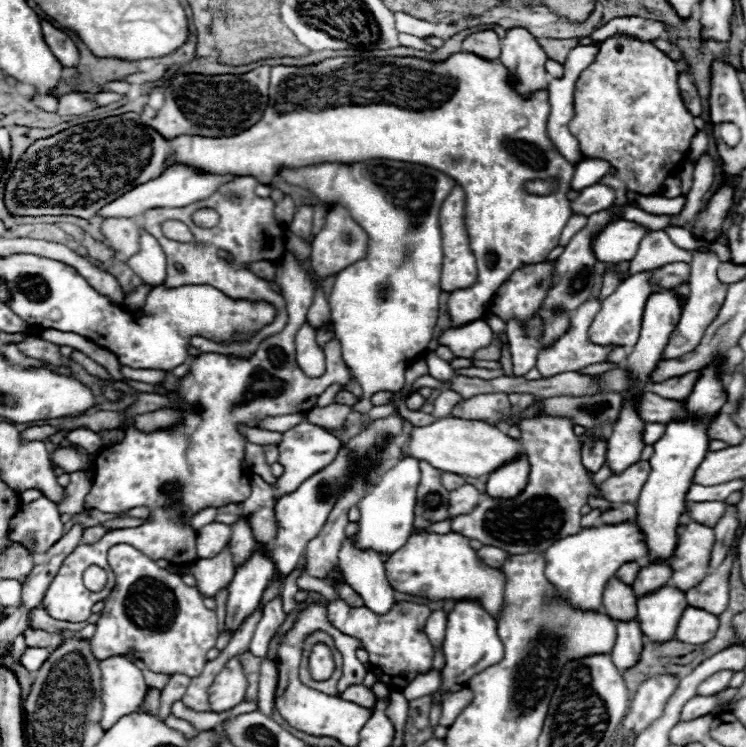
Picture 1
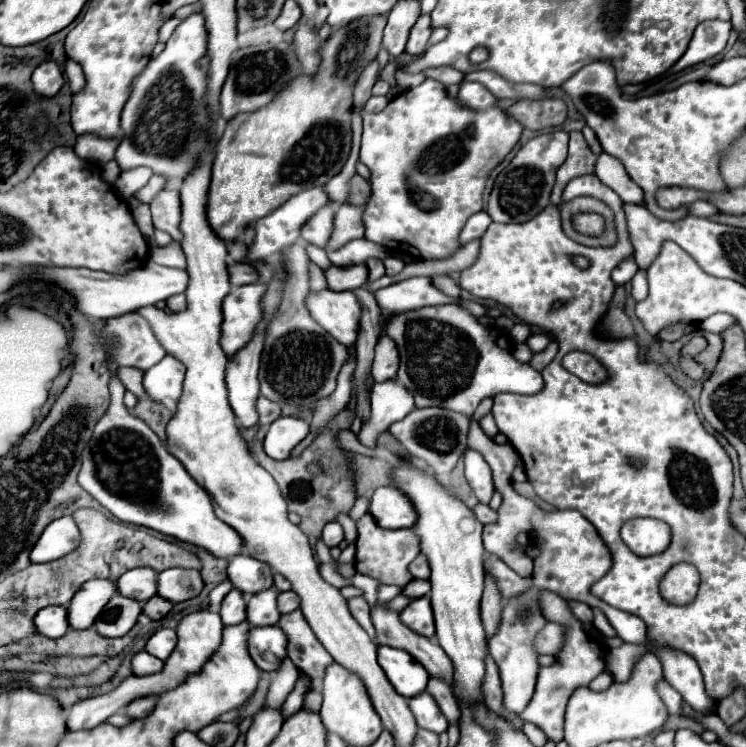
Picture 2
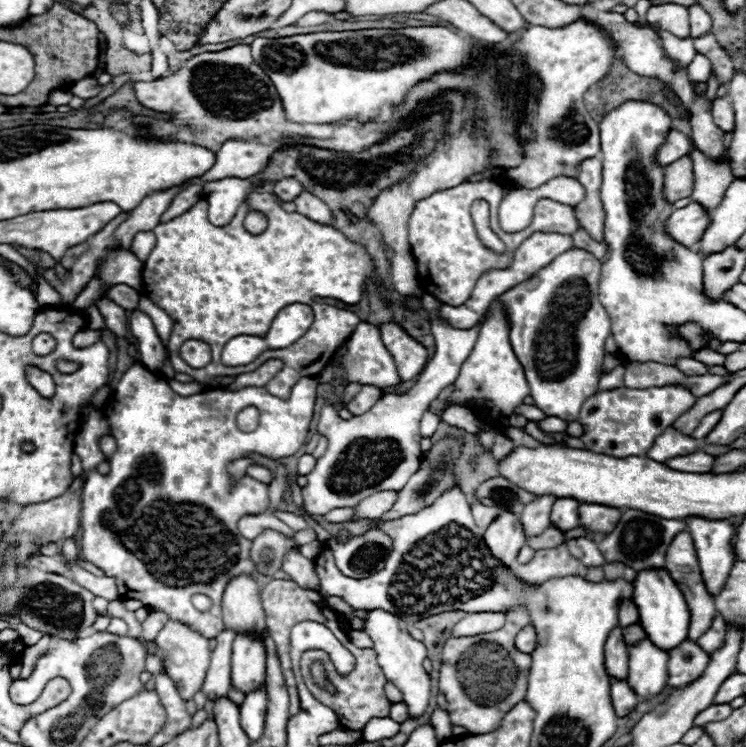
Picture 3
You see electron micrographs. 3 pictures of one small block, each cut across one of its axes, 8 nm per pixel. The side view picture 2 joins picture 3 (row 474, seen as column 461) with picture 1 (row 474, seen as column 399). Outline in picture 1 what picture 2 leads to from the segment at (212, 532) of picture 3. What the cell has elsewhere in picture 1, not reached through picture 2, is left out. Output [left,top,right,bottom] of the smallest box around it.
[42,316,352,622]

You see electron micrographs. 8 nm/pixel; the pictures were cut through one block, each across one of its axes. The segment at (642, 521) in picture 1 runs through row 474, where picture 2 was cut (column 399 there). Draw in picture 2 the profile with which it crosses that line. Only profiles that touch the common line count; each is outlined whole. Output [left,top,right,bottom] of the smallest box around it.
[378,646,430,698]

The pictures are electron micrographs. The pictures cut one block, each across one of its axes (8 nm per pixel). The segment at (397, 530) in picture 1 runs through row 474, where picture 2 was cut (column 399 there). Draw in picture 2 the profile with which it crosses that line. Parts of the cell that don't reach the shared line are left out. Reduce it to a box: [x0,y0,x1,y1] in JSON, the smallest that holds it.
[358,380,414,448]

